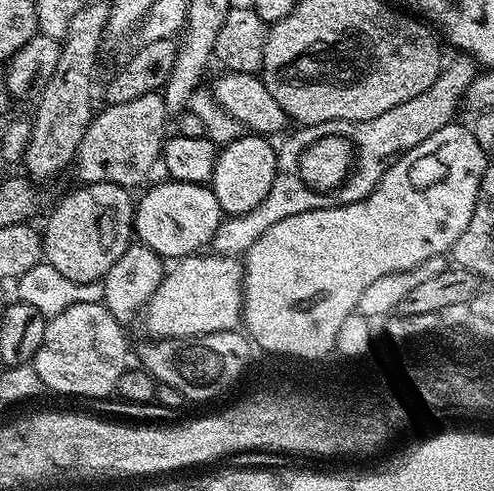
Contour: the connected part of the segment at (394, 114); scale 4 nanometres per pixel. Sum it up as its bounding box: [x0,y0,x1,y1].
[213,53,477,256]

